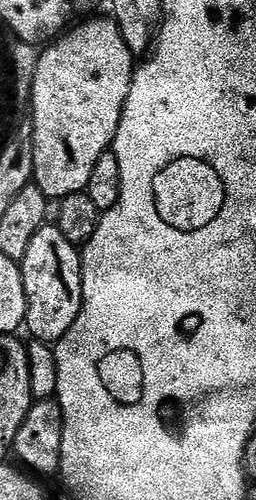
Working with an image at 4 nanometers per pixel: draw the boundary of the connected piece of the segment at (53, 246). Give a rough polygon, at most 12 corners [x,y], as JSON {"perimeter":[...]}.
{"perimeter":[[55,224],[20,271],[26,330],[55,344],[84,303],[81,251]]}

